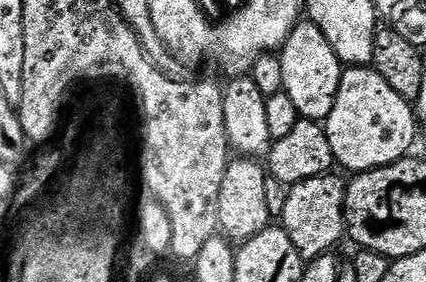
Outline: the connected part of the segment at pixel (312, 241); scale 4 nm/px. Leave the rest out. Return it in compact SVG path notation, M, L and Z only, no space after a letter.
M330 172L289 187L287 204L283 208L279 222L287 232L287 236L291 236L291 244L295 244L302 259L312 260L319 257L320 254L328 254L341 237L343 239L346 237L346 183L340 182L335 175L336 173Z

